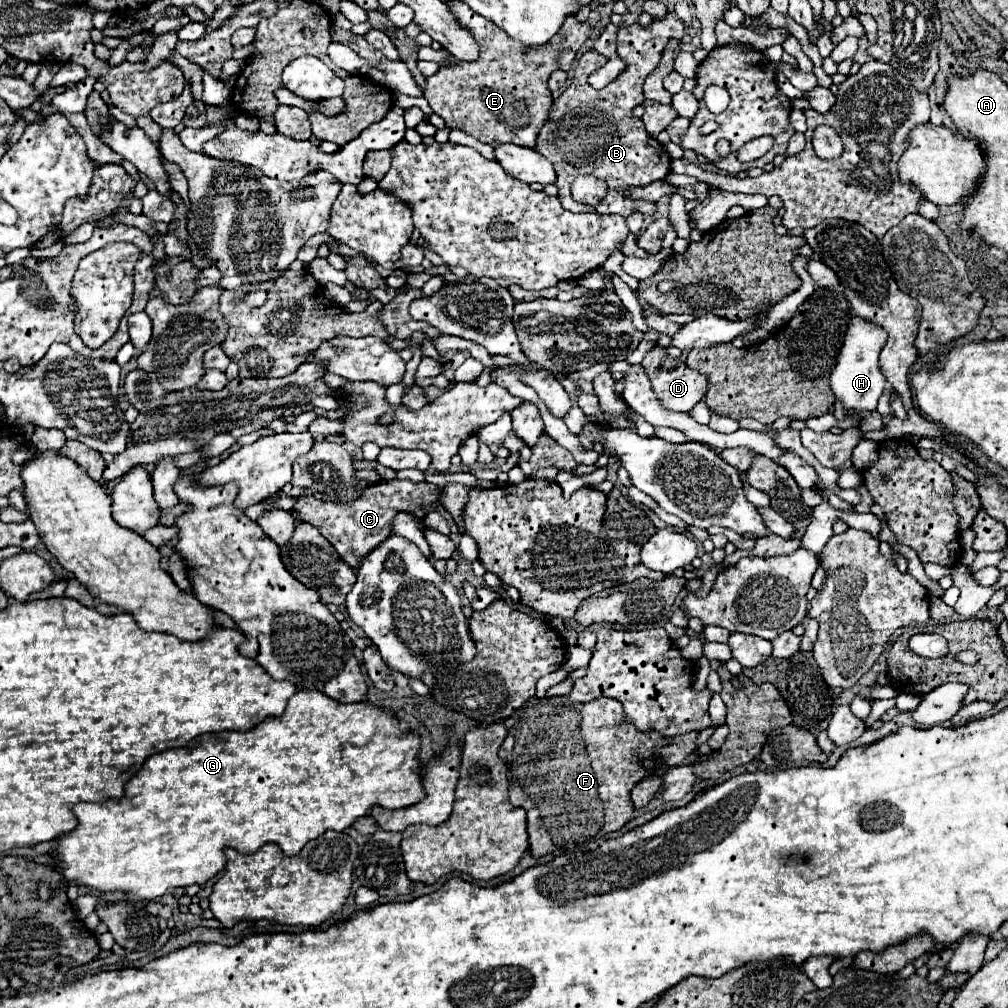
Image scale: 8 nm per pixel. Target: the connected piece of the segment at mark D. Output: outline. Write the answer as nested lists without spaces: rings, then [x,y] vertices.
[[[652,348],[642,360],[648,370],[652,390],[660,404],[672,412],[690,412],[706,392],[706,376],[670,358],[662,348]]]

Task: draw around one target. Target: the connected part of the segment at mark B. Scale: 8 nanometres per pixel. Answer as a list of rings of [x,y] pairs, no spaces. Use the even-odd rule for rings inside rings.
[[[666,12],[662,18],[654,18],[648,26],[632,24],[620,28],[616,52],[626,62],[626,68],[602,90],[592,88],[588,84],[588,76],[594,70],[598,70],[600,64],[606,64],[606,58],[590,50],[576,62],[574,78],[570,86],[552,102],[548,122],[540,130],[538,142],[534,146],[538,154],[542,154],[548,162],[552,162],[556,170],[558,198],[566,210],[586,212],[586,208],[590,208],[600,214],[622,214],[622,216],[628,216],[636,210],[642,214],[654,212],[656,208],[654,202],[626,200],[622,196],[624,188],[646,186],[670,172],[670,154],[658,140],[648,136],[642,120],[632,116],[632,108],[644,102],[642,82],[658,66],[664,44],[670,38],[682,38],[684,34],[686,34],[684,22],[672,12]],[[586,174],[600,176],[608,186],[608,194],[594,208],[588,204],[574,202],[570,192],[572,182],[578,176]]]

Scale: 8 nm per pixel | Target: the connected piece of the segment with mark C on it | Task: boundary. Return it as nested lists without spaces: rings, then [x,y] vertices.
[[[394,478],[394,480],[382,480],[374,486],[368,486],[362,492],[362,496],[352,504],[334,504],[334,502],[318,500],[314,496],[302,496],[294,506],[294,510],[300,512],[304,522],[316,526],[328,538],[328,542],[340,552],[340,556],[344,556],[348,566],[356,566],[358,560],[370,552],[370,548],[376,548],[392,534],[390,524],[396,512],[406,510],[414,514],[418,520],[422,520],[422,516],[430,512],[430,508],[422,508],[418,504],[420,500],[426,506],[432,502],[440,502],[440,488],[428,482],[412,484],[410,480]]]

